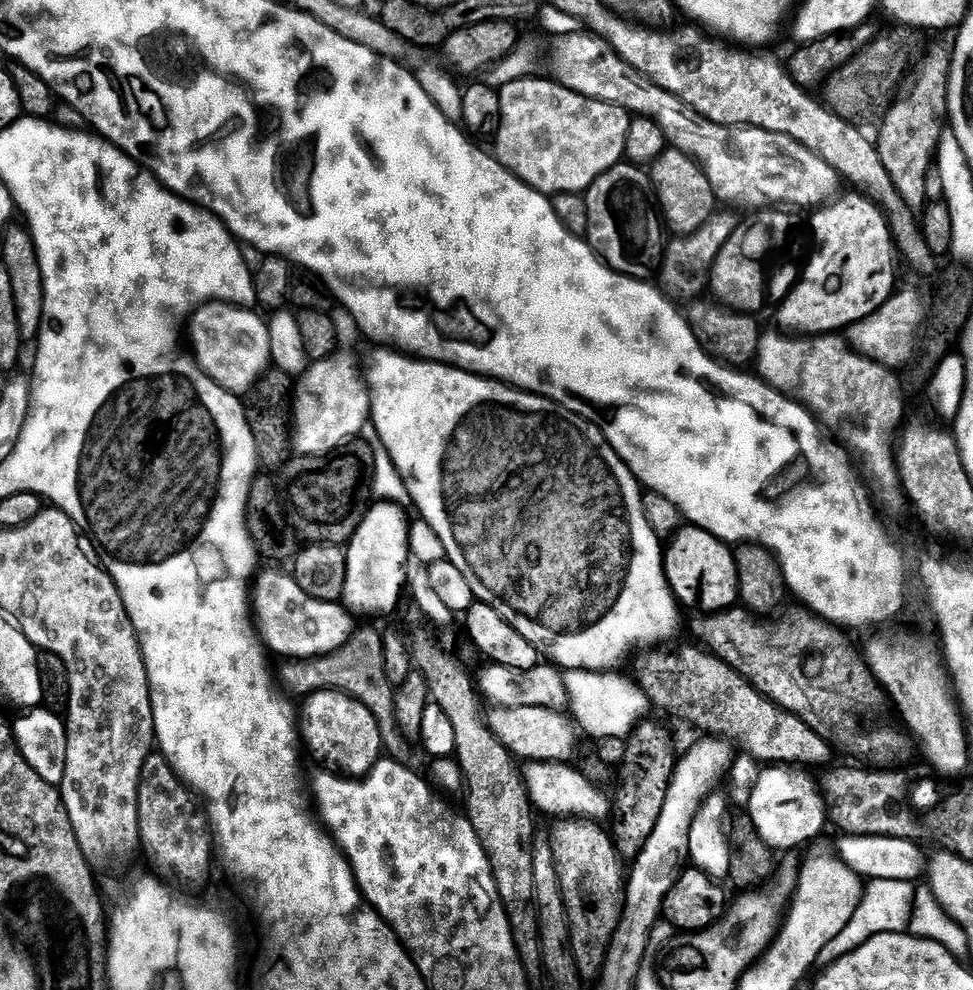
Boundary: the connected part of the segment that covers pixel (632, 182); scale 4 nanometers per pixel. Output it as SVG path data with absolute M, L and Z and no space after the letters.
M621 162L603 172L582 196L588 217L586 239L592 251L612 269L633 280L647 281L664 259L666 228L654 199L649 173L643 167Z

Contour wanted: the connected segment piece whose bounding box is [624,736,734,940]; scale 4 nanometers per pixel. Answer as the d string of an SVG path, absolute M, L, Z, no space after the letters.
M710 736L704 738L704 741L698 743L685 757L682 756L676 765L676 772L672 778L672 784L668 788L666 802L663 804L663 810L657 817L656 825L652 830L651 835L648 836L647 842L644 843L644 851L635 859L635 864L632 870L632 878L628 884L628 887L624 890L624 898L650 898L648 902L644 900L632 900L632 914L636 914L634 918L634 928L636 928L636 938L642 940L642 938L648 938L644 935L644 930L647 930L650 934L655 931L656 920L660 918L660 907L663 898L667 891L672 888L675 883L678 869L681 867L680 858L687 859L689 848L689 830L692 829L692 822L695 820L695 816L699 812L704 796L708 795L714 784L719 780L720 776L731 767L731 763L734 759L734 751L732 752L731 746L720 740L721 737Z

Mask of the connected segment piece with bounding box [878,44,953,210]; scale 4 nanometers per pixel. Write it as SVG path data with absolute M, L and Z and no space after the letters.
M944 44L934 45L920 66L912 93L905 100L897 99L883 117L884 125L880 128L878 139L882 166L908 210L920 210L926 204L924 191L928 188L928 166L930 168L933 165L934 153L940 143L940 119L948 116L948 79L952 73L952 53L953 49L949 45L948 48Z

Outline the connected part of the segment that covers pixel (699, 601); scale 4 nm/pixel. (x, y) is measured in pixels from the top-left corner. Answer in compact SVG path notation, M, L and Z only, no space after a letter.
M684 526L684 529L672 540L672 545L667 545L664 552L664 573L668 576L668 584L672 588L672 595L685 609L701 608L701 613L727 612L737 603L740 595L740 583L736 577L736 558L733 549L723 540L712 536L706 530L695 526Z

